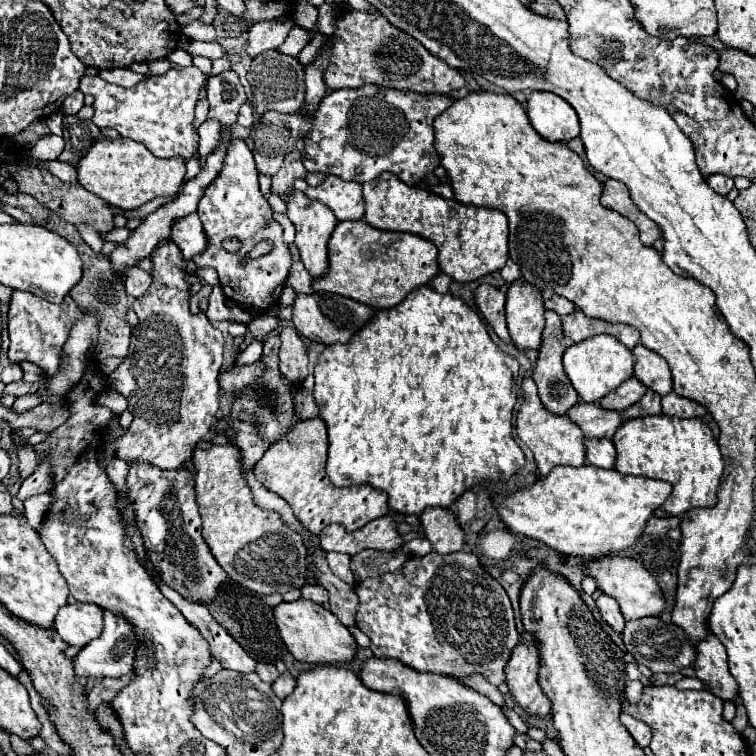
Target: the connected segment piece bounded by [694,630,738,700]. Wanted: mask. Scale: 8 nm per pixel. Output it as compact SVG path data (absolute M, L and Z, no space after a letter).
M708 630L706 638L696 644L696 676L710 686L710 692L722 700L734 700L738 686L732 678L726 662L726 650L722 642Z

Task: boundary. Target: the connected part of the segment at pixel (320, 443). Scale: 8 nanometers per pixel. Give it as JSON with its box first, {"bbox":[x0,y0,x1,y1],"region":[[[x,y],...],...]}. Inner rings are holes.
{"bbox":[254,418,388,534],"region":[[[312,418],[312,420],[304,420],[298,422],[280,442],[272,444],[262,460],[254,466],[254,474],[256,478],[270,490],[276,492],[278,496],[282,496],[294,510],[296,518],[312,532],[312,534],[320,534],[322,528],[326,528],[328,524],[342,524],[348,532],[354,532],[358,528],[362,528],[364,524],[368,524],[370,520],[376,520],[380,516],[388,514],[388,496],[382,490],[372,488],[370,484],[360,484],[360,486],[348,486],[348,488],[336,488],[326,472],[326,454],[328,454],[328,428],[322,422],[322,418]]]}

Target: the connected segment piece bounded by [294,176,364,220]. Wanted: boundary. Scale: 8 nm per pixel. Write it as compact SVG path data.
M326 176L326 180L312 188L306 180L296 180L294 188L304 192L310 200L318 200L326 204L338 220L360 220L364 216L364 200L362 200L362 184L346 182L338 176Z

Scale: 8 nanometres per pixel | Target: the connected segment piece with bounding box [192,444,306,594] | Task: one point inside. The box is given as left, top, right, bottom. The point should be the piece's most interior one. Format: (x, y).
(256, 550)

